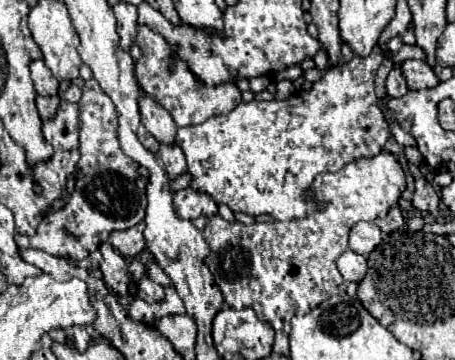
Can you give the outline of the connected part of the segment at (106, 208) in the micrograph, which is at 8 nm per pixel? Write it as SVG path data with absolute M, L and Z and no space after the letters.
M92 78L82 86L80 98L80 132L78 132L78 174L76 186L62 212L46 216L34 236L16 234L20 248L38 248L64 260L82 260L104 244L114 230L128 230L144 220L146 184L138 174L138 162L126 156L118 144L118 120L112 100L98 88Z

